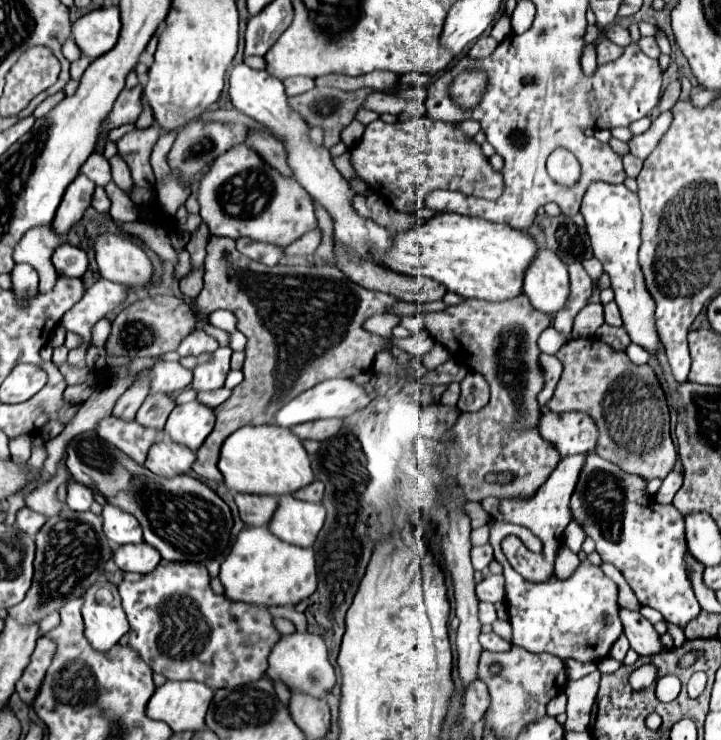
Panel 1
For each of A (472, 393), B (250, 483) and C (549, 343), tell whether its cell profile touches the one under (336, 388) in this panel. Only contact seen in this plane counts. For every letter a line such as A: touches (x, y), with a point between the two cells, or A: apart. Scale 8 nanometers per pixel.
A: apart
B: touches (281, 426)
C: apart

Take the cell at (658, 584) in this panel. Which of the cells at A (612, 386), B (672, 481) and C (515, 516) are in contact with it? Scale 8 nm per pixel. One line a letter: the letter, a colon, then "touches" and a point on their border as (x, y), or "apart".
A: touches (619, 467)
B: touches (660, 502)
C: touches (575, 487)

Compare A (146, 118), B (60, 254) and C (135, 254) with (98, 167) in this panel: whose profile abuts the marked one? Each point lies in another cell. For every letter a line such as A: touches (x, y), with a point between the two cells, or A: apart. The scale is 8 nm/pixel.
A: apart
B: apart
C: apart

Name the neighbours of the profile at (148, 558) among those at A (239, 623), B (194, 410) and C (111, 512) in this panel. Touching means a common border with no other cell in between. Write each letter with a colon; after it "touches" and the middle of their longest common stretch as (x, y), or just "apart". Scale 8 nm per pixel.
A: touches (154, 568)
B: apart
C: touches (128, 543)

